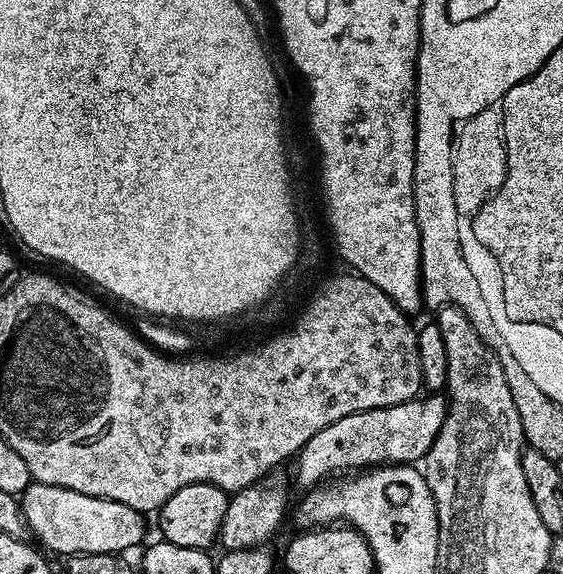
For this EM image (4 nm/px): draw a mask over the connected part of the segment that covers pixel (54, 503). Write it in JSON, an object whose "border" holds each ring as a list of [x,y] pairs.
{"border":[[[32,483],[22,492],[20,500],[27,530],[32,537],[34,533],[35,539],[33,538],[33,540],[43,550],[51,549],[54,553],[66,553],[65,555],[76,553],[117,553],[122,555],[127,552],[125,549],[136,548],[146,537],[147,518],[132,507],[128,507],[124,503],[116,503],[112,499],[84,495],[80,491],[68,491],[68,487]]]}

